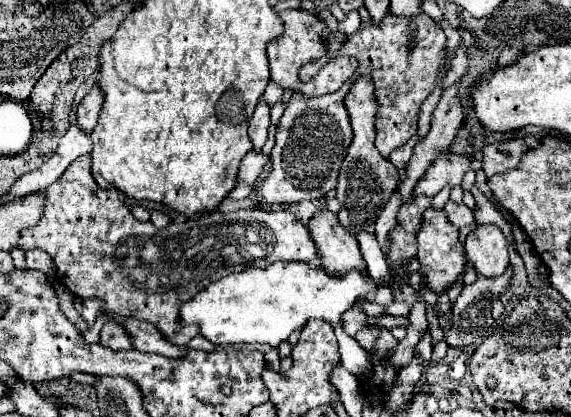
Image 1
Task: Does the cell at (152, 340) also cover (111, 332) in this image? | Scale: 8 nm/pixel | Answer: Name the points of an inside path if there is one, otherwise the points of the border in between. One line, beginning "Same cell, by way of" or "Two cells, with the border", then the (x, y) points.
Two cells, with the border (109, 318), (112, 321), (115, 321), (116, 323), (122, 325), (123, 328), (126, 328), (127, 334), (131, 335), (134, 348)

